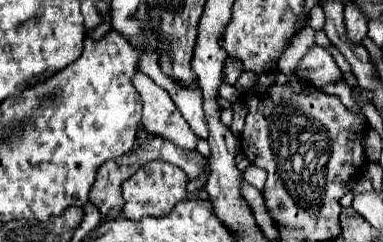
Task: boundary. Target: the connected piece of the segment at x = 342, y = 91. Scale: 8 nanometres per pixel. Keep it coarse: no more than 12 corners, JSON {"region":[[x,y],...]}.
{"region":[[347,82],[337,86],[321,86],[323,94],[335,94],[349,110],[361,112],[351,100],[351,88]]}

